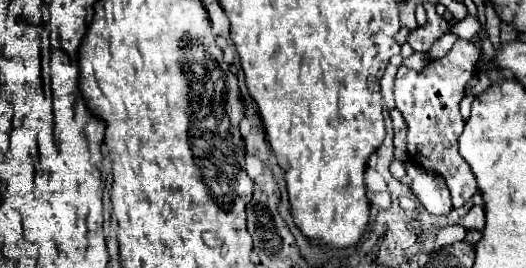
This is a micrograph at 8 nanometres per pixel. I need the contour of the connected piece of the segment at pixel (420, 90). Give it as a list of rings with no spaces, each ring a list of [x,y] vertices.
[[[456,40],[452,50],[444,58],[432,60],[424,72],[414,72],[406,66],[400,66],[396,74],[394,96],[396,108],[402,112],[408,124],[408,156],[412,162],[420,164],[422,168],[434,170],[446,180],[454,208],[460,208],[464,202],[468,202],[478,188],[476,176],[472,174],[466,160],[462,160],[462,156],[458,154],[458,136],[464,128],[464,118],[458,106],[464,98],[466,84],[476,74],[478,58],[478,44],[468,40]]]

